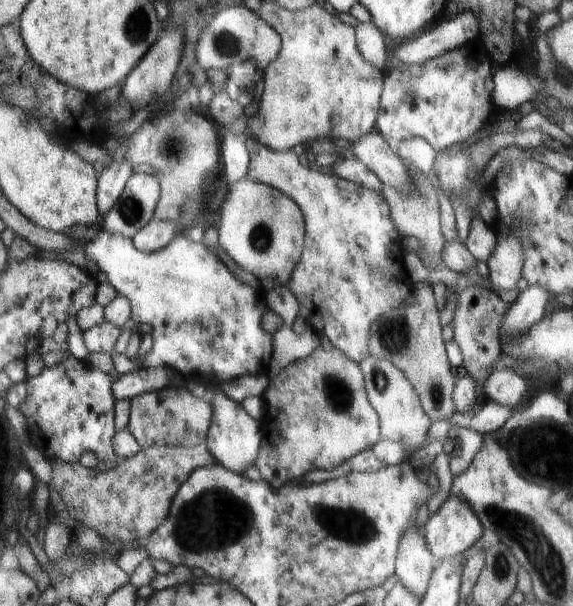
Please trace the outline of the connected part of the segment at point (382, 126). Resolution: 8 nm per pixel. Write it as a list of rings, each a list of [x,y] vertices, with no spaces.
[[[478,40],[466,43],[462,50],[457,48],[447,52],[436,62],[430,62],[424,66],[398,62],[386,73],[377,125],[378,132],[395,152],[402,141],[420,137],[441,153],[452,145],[462,143],[464,138],[480,133],[490,118],[492,66]]]

